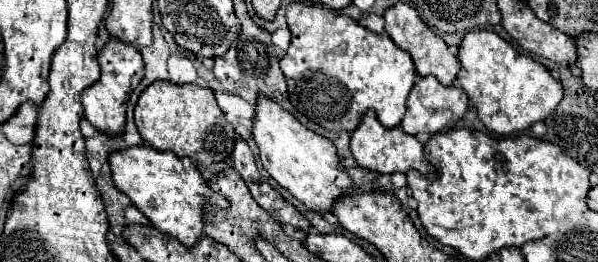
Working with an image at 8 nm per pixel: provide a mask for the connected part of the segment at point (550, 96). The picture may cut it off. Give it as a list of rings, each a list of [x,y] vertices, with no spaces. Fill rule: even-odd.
[[[478,29],[466,33],[460,43],[458,61],[462,65],[462,71],[456,75],[458,85],[468,93],[480,121],[500,135],[512,135],[536,121],[544,121],[562,101],[562,85],[550,71],[530,55],[518,53],[494,31]]]

